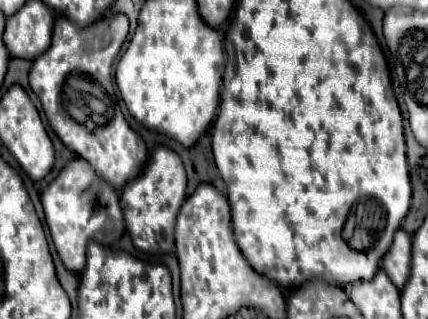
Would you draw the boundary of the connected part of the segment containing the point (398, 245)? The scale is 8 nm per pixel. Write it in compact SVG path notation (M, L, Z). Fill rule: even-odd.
M404 230L396 232L394 242L388 248L388 252L384 254L384 260L380 266L398 290L404 288L404 284L410 276L410 254L412 254L410 246L412 246L412 236L406 234Z

